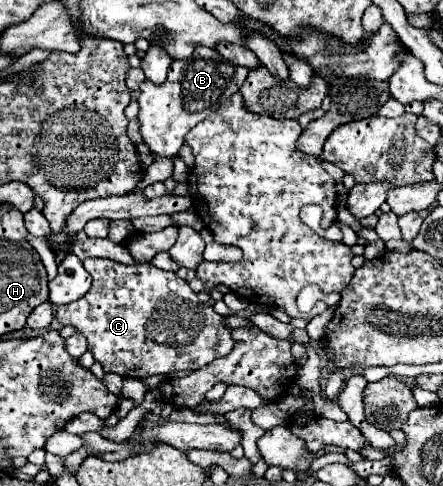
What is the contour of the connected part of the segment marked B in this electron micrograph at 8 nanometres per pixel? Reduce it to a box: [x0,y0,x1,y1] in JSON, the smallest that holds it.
[138,45,248,157]

